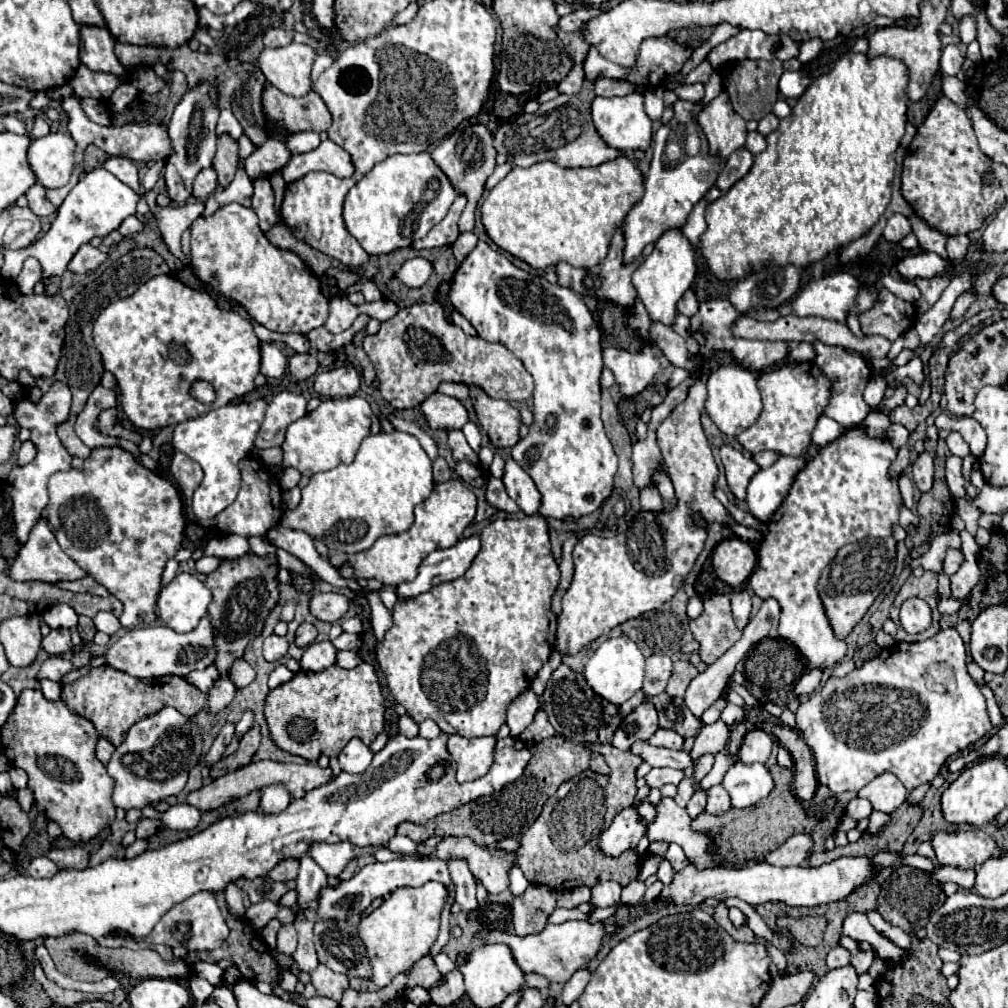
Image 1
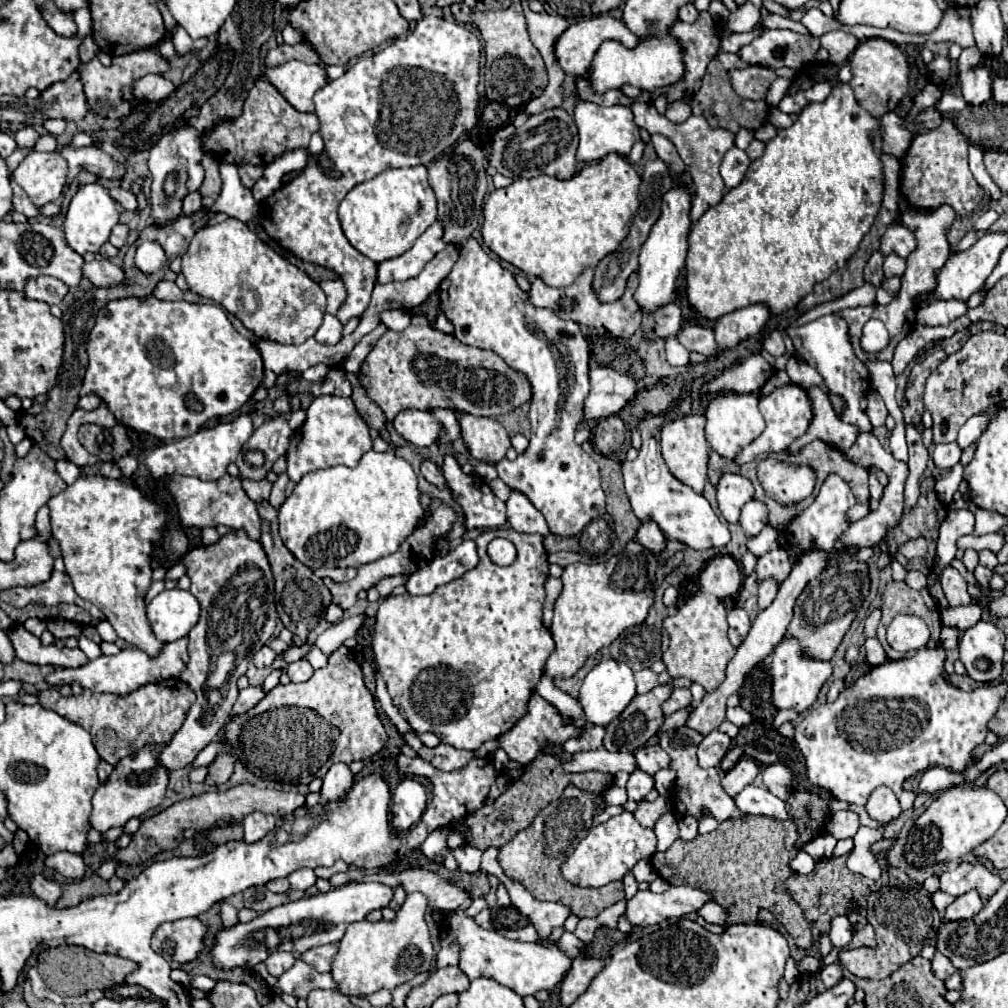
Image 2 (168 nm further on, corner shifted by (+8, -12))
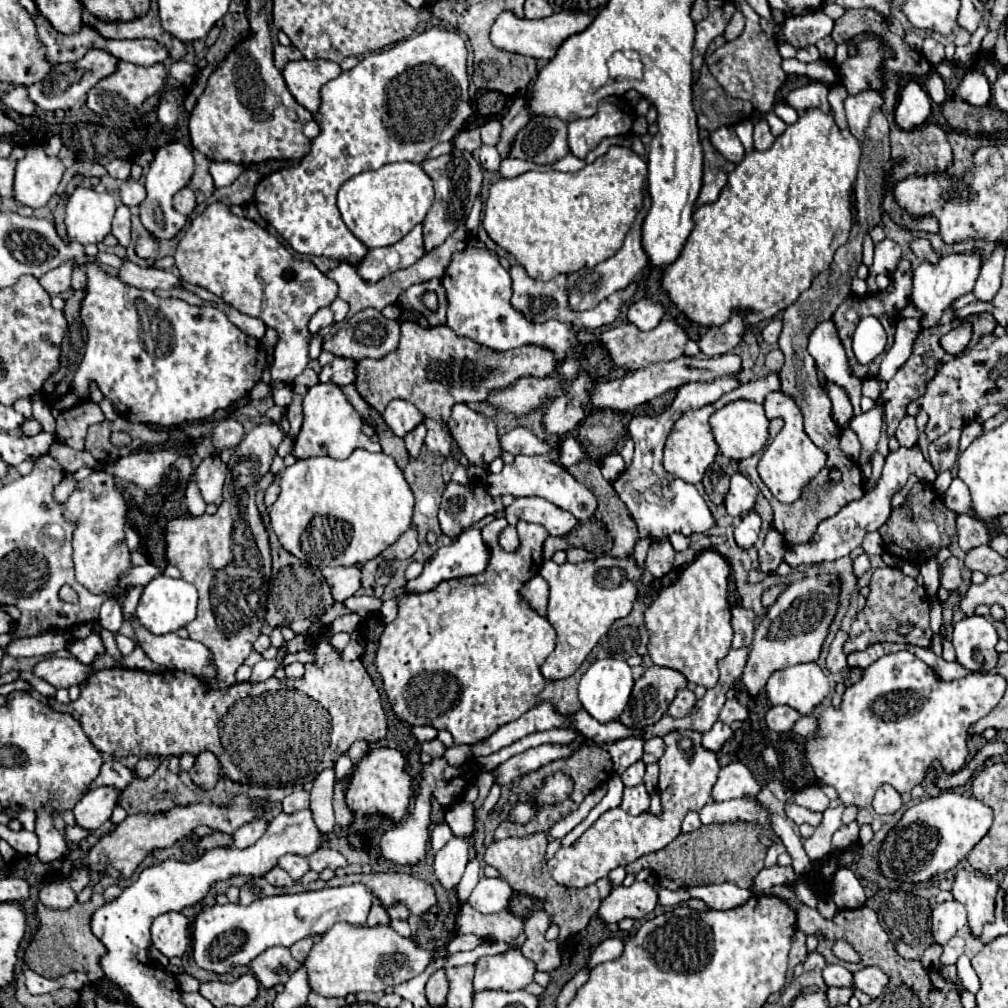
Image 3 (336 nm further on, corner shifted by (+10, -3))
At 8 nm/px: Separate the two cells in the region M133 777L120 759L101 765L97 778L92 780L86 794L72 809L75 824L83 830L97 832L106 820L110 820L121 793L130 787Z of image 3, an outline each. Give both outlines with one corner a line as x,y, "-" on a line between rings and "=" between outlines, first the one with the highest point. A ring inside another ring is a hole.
112,759
101,765
100,772
97,778
94,778
89,784
88,791
100,786
111,786
122,793
130,787
133,777
133,773
127,766
122,764
122,760
=
100,786
87,791
72,809
75,824
83,830
97,832
106,820
110,820
120,796
120,790
111,786

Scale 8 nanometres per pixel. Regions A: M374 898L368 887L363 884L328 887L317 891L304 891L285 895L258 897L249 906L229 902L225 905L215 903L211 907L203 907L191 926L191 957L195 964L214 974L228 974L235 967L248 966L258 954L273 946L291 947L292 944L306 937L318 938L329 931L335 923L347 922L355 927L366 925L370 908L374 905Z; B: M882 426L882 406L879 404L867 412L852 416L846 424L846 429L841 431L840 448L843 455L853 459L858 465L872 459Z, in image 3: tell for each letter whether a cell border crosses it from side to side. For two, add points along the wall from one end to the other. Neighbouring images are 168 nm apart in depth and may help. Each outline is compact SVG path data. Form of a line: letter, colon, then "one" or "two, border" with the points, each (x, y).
A: one
B: two, border (846, 429), (849, 428), (856, 435), (860, 444), (861, 450), (858, 463)

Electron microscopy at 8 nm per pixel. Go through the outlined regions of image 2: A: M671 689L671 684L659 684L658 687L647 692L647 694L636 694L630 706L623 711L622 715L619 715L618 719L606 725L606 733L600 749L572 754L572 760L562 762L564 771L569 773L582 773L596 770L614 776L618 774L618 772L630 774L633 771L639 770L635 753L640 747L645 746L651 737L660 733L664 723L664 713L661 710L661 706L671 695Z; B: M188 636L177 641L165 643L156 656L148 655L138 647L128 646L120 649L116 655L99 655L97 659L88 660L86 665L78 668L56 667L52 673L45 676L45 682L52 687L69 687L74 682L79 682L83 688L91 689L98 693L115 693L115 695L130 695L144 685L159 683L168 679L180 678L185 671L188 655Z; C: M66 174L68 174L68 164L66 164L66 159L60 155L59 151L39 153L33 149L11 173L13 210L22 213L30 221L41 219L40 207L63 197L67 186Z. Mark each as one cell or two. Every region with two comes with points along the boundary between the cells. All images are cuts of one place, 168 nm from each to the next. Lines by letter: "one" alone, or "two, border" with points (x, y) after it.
A: two, border (602, 746), (609, 751), (630, 751), (634, 754)
B: one
C: two, border (13, 183), (17, 183), (39, 208)

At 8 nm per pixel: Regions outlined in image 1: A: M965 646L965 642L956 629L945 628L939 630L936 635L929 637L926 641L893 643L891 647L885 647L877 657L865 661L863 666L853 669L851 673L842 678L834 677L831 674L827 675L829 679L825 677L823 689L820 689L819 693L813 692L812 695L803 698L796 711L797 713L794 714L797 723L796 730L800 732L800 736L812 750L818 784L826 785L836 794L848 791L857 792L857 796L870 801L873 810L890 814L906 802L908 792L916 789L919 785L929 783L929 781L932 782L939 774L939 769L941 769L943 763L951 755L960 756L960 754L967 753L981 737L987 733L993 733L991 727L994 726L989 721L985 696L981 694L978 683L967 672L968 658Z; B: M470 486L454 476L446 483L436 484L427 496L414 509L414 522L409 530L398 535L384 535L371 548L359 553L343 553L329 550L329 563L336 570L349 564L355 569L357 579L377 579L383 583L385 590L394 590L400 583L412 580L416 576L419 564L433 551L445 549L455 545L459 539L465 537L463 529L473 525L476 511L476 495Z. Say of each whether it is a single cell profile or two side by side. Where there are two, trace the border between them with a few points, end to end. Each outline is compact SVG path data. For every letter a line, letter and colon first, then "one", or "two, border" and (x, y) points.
A: two, border (908, 791), (891, 772), (886, 771), (875, 776), (858, 792)
B: one

